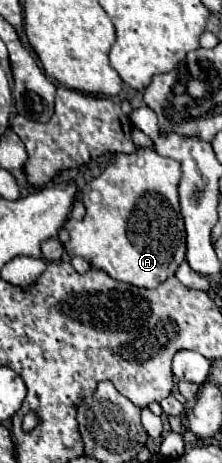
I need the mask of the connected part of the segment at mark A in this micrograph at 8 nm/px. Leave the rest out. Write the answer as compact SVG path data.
M138 147L134 153L118 155L100 177L82 187L86 215L82 221L66 221L64 229L70 233L66 253L86 259L90 269L104 271L128 285L158 287L174 275L186 255L186 231L178 205L180 179L178 161L158 155L154 149Z

